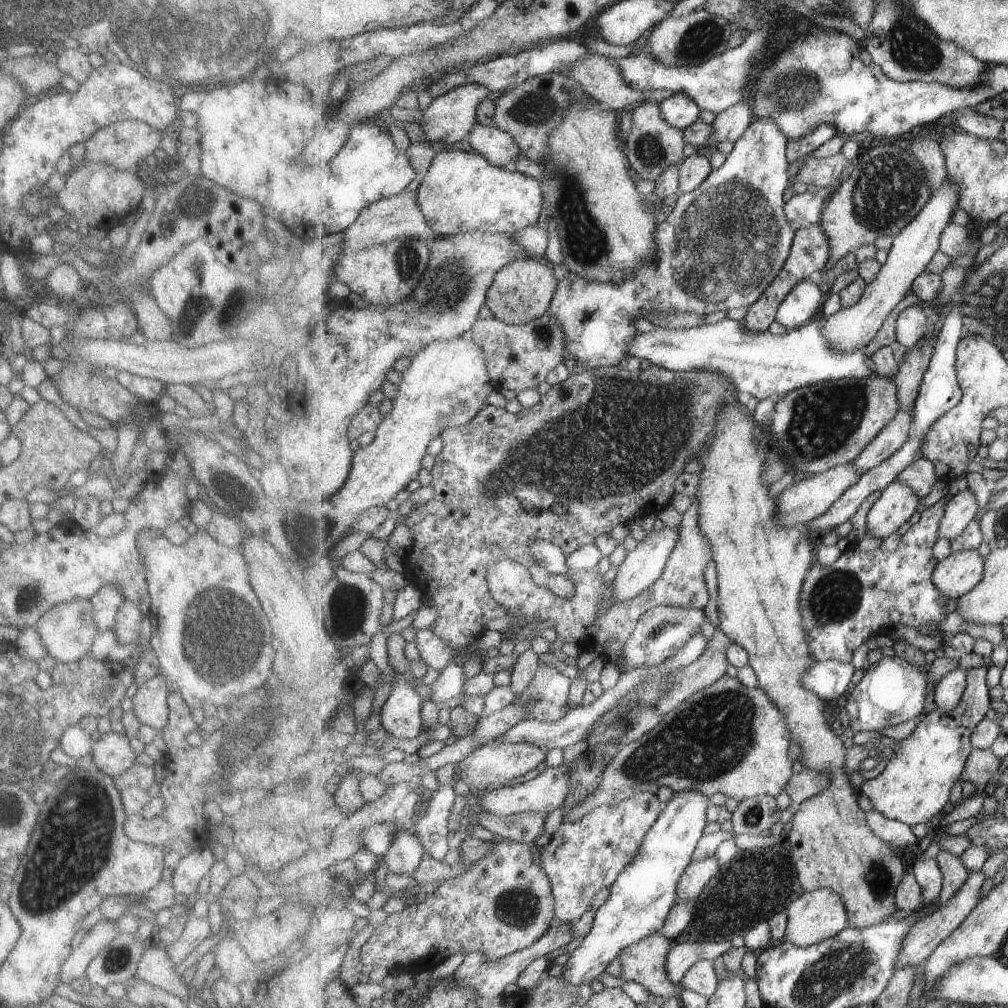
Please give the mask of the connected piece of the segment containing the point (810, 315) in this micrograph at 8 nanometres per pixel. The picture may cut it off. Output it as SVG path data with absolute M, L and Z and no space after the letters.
M803 280L781 304L776 322L790 331L799 329L823 313L825 294L813 280Z

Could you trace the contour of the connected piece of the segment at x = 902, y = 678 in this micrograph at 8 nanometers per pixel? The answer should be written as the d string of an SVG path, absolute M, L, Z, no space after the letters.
M895 655L883 656L879 662L868 666L845 704L853 733L868 731L876 736L887 727L922 718L927 708L927 673Z

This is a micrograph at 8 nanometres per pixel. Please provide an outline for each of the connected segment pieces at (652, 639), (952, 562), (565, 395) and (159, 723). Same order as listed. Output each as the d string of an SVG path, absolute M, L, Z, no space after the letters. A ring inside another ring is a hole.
M662 605L645 612L645 615L640 616L636 632L633 632L633 636L625 644L625 664L619 664L616 668L622 674L621 668L627 668L629 671L663 664L665 660L669 660L669 656L675 656L683 646L687 646L691 638L700 634L707 620L705 610L699 608Z
M955 550L954 554L938 562L933 574L933 582L937 584L941 592L949 596L949 599L959 600L972 592L984 580L985 566L986 558L983 558L977 550Z
M651 365L651 368L639 372L633 378L633 372L629 372L629 370L602 367L597 368L597 370L589 369L576 375L570 375L564 382L552 386L550 391L542 396L539 404L530 408L523 407L517 414L511 414L503 408L488 404L477 414L476 419L471 420L466 426L452 427L443 432L441 440L444 447L435 457L436 463L431 471L431 486L435 491L434 497L430 503L417 506L405 519L405 524L413 532L415 540L413 554L411 554L411 568L415 572L413 576L417 576L417 578L413 582L425 590L423 604L439 610L439 618L430 629L441 638L445 638L451 648L461 649L475 641L485 630L488 630L487 624L491 620L505 618L509 614L509 610L492 596L489 583L486 580L489 566L499 558L511 558L511 560L527 566L531 570L533 576L531 579L535 584L551 590L559 598L571 599L576 593L573 580L566 577L565 574L551 574L543 564L539 564L535 560L531 546L539 540L545 540L559 546L565 552L565 555L569 556L574 551L579 550L581 546L596 544L601 536L610 535L611 530L619 524L627 526L629 522L642 518L648 512L652 512L656 516L663 511L676 496L675 480L683 475L687 462L690 462L691 458L697 460L699 454L709 450L709 444L713 442L713 438L717 435L717 422L720 419L721 412L727 404L735 402L736 393L735 384L727 376L709 372L709 370L674 372L658 365ZM555 504L565 504L567 512L561 514L561 516L555 514L551 510ZM531 508L535 508L539 512L533 514Z
M157 674L145 683L137 686L132 700L132 711L141 725L156 730L165 726L168 710L166 696L168 693L164 678Z

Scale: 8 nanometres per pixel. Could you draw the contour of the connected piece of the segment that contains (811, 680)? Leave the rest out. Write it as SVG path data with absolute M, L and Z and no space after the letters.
M841 660L816 661L805 672L805 688L819 694L827 702L837 702L851 686L855 669L851 662Z

